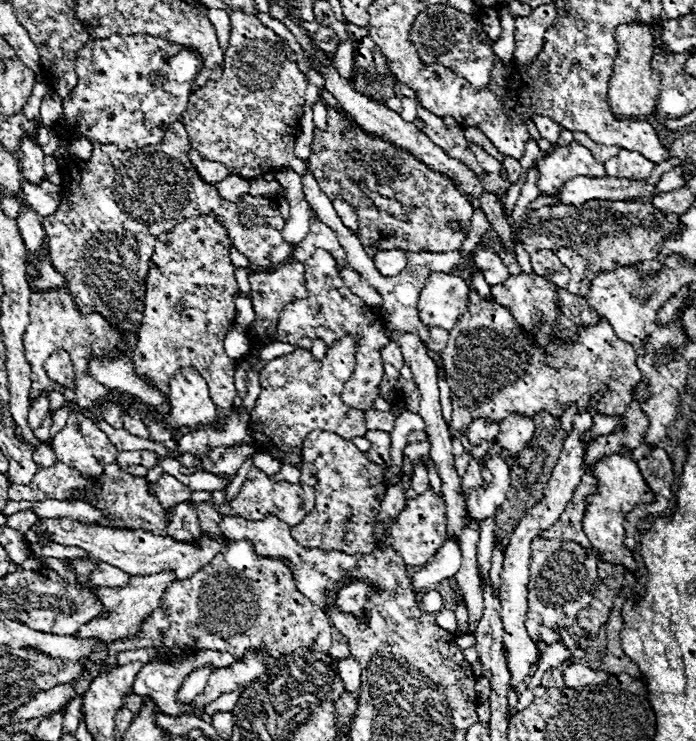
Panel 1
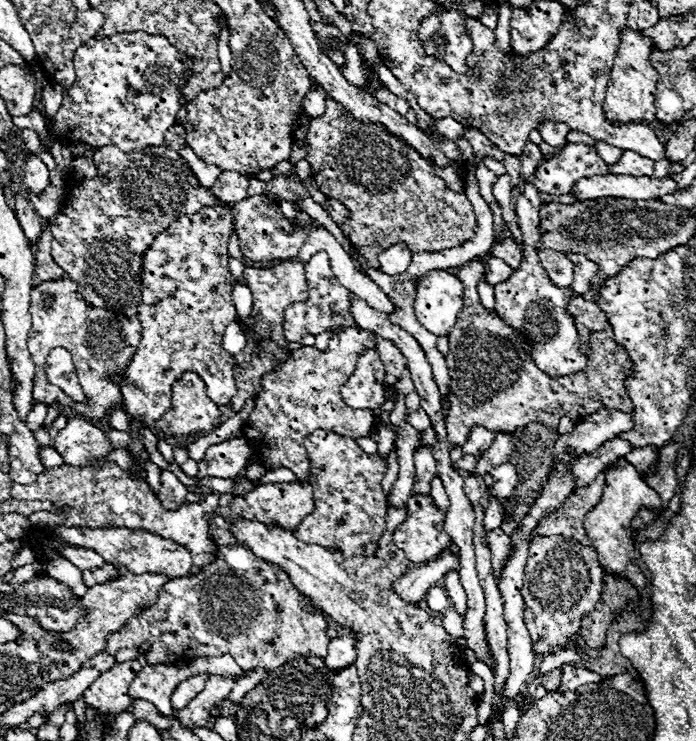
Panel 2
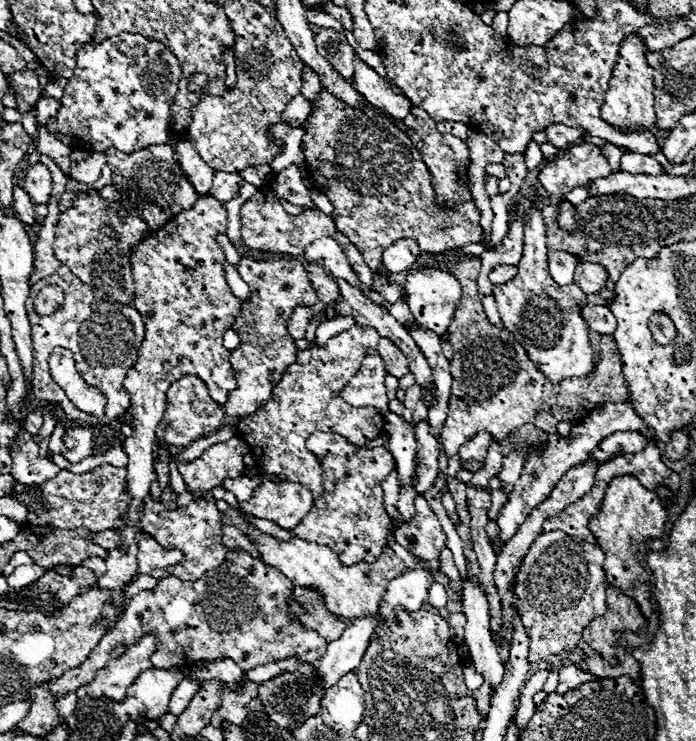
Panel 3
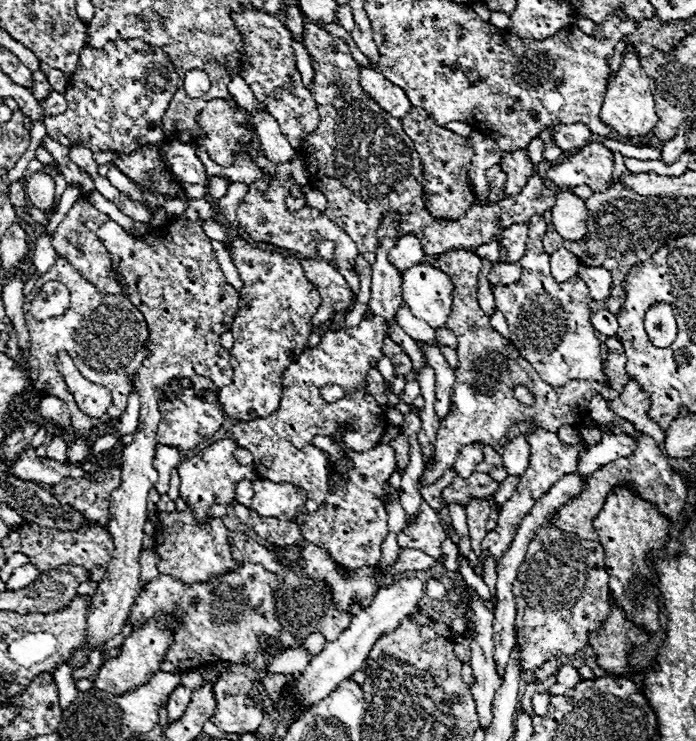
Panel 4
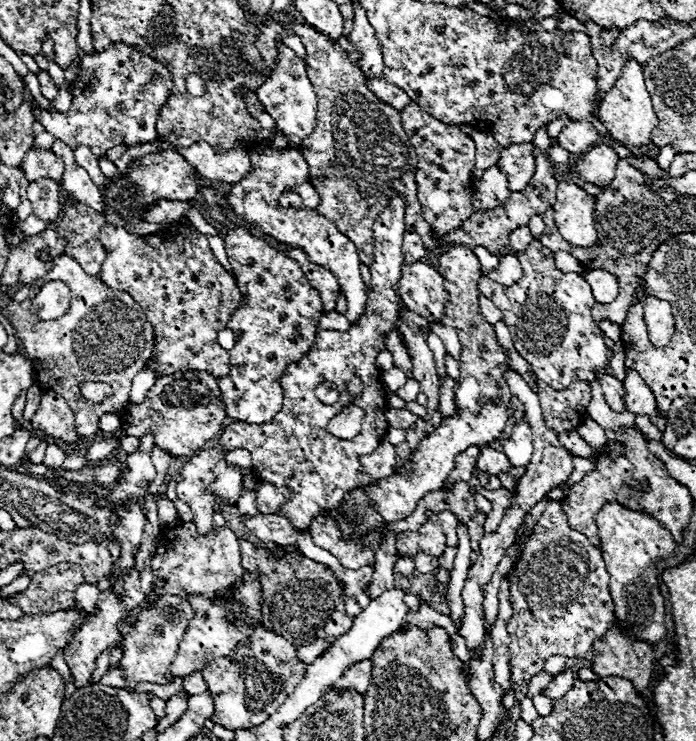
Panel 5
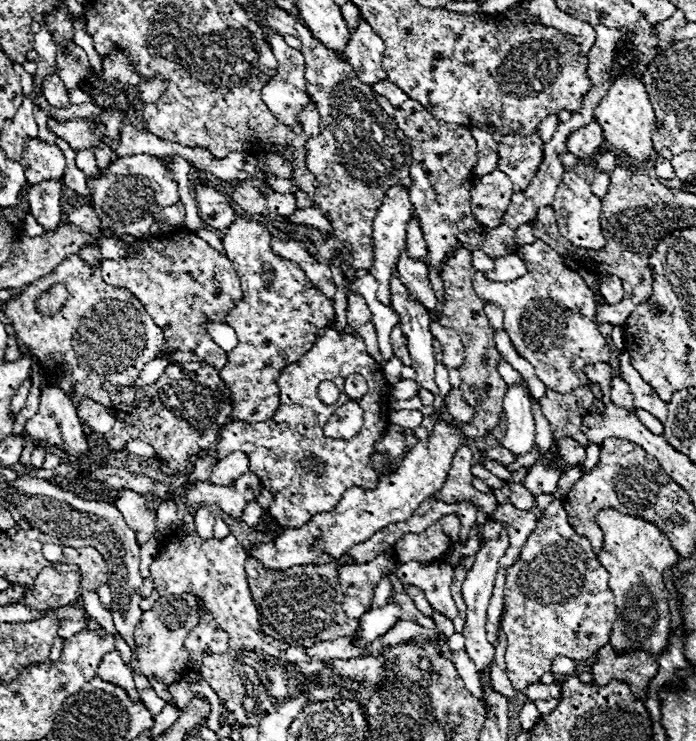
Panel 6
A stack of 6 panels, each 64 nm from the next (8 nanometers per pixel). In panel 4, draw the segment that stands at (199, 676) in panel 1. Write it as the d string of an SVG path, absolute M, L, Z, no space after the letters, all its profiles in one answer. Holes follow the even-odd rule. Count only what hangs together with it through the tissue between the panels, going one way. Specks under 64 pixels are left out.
M178 686L172 694L170 694L170 698L168 698L168 718L170 718L170 722L174 722L174 720L178 720L182 714L184 714L184 710L186 710L186 706L188 706L188 702L190 702L190 696L192 696L192 690L190 688L186 688L186 686Z

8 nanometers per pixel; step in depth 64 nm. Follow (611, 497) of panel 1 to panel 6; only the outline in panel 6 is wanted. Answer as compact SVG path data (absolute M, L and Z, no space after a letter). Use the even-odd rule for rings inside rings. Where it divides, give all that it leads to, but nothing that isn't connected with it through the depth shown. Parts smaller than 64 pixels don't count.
M604 508L596 522L604 532L604 546L598 560L610 574L608 588L616 602L616 620L610 642L616 650L646 650L658 656L670 638L670 608L668 590L664 586L664 572L678 562L678 552L672 548L668 536L654 524L620 514L614 508Z

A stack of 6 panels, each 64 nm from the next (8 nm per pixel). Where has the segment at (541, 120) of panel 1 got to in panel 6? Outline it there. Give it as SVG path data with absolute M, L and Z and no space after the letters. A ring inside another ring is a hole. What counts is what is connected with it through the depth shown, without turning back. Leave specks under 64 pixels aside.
M590 122L584 128L578 128L568 136L566 148L576 158L584 160L584 158L590 158L594 152L598 152L602 142L604 142L602 128L596 122Z

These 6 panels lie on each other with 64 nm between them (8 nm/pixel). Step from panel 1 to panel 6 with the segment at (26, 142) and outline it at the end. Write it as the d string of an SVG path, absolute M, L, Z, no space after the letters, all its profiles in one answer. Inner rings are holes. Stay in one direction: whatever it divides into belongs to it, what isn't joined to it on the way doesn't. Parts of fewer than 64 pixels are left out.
M42 180L28 188L28 204L30 214L38 220L38 224L50 232L60 226L62 220L62 184L58 180Z

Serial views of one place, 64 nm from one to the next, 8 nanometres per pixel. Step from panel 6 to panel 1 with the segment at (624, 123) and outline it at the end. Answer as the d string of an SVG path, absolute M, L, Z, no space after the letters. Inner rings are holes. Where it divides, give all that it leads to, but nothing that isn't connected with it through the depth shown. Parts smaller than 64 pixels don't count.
M622 24L616 28L616 44L618 44L618 56L614 60L614 74L610 78L608 88L608 100L612 106L612 112L616 116L636 118L636 116L650 116L656 106L656 96L660 88L660 78L654 76L650 60L654 54L652 48L652 32L648 24Z

